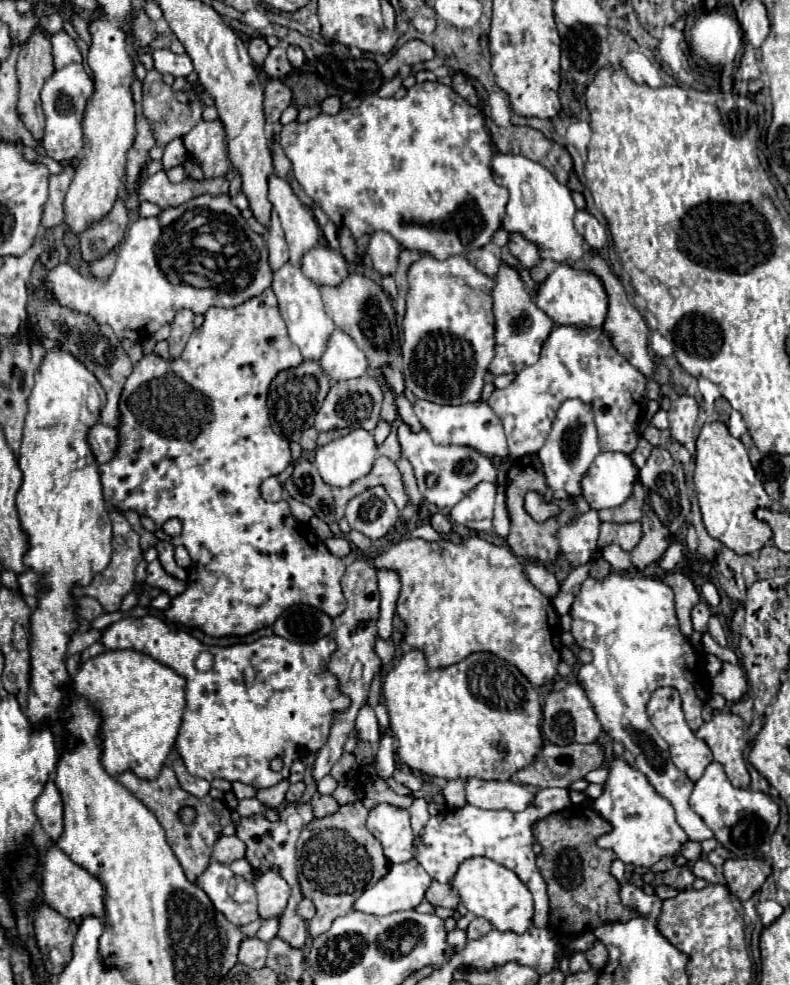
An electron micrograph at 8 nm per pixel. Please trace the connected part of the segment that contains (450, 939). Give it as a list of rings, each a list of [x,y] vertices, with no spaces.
[[[451,930],[447,934],[447,944],[449,944],[451,950],[459,950],[467,944],[467,934],[463,930]]]

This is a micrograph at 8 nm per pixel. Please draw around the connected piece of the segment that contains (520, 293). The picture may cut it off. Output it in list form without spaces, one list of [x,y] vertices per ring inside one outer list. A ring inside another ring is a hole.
[[[507,264],[499,266],[491,298],[493,298],[493,318],[495,318],[495,356],[489,366],[489,372],[495,376],[517,374],[525,366],[531,366],[539,360],[541,346],[553,328],[553,322],[543,310],[537,308],[531,294],[525,290],[519,270],[513,266]]]

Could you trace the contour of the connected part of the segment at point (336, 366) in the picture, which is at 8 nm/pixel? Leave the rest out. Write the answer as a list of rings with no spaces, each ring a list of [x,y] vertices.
[[[335,330],[321,358],[321,368],[333,382],[359,378],[367,372],[367,358],[357,344],[341,330]]]

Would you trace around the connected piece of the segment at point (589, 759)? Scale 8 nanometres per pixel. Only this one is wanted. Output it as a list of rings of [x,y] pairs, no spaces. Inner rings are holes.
[[[591,742],[591,744],[567,744],[567,746],[555,746],[549,744],[545,746],[535,762],[531,766],[527,766],[525,770],[519,770],[515,774],[515,780],[527,786],[541,786],[541,788],[549,788],[549,786],[557,786],[557,788],[569,788],[575,780],[585,778],[585,774],[589,774],[591,770],[597,770],[605,764],[605,750],[599,742]]]

